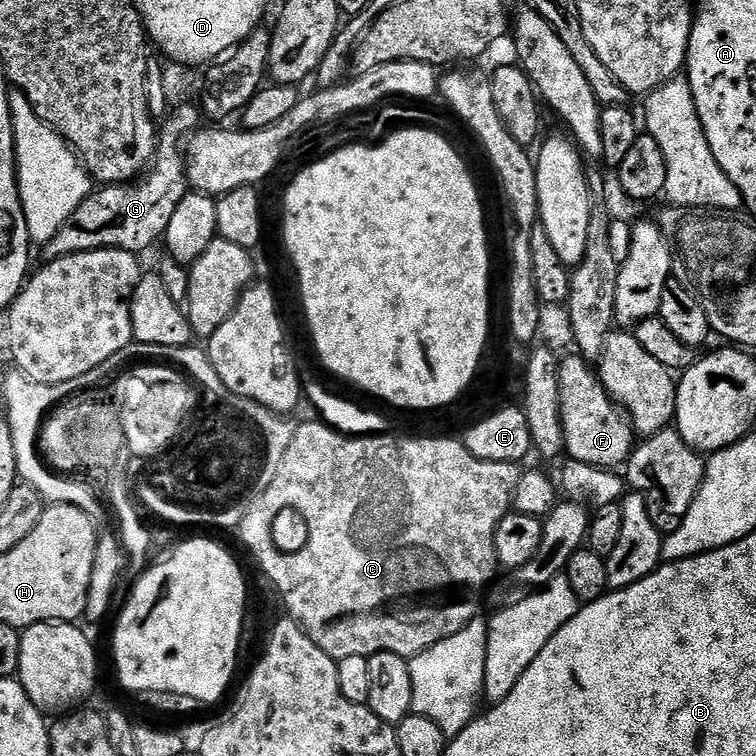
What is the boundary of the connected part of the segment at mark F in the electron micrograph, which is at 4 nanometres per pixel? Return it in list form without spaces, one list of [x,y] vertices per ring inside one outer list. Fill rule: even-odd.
[[[571,355],[560,360],[558,370],[558,398],[567,459],[586,462],[586,466],[619,469],[627,465],[638,440],[636,433],[632,431],[632,422],[623,411],[618,410],[612,395],[604,389],[597,369],[583,356]]]

